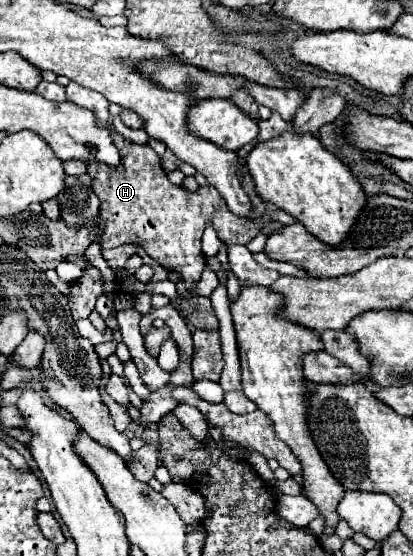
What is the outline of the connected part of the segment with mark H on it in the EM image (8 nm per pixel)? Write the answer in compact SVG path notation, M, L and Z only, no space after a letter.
M116 135L116 147L120 147L120 153L124 155L124 163L120 163L120 167L93 161L87 169L93 180L92 188L100 197L98 217L106 223L104 233L98 237L104 249L138 243L166 271L180 273L186 281L186 288L190 289L193 283L198 282L206 265L200 239L208 221L216 227L222 243L248 243L260 233L256 223L248 223L248 219L232 215L214 187L204 185L196 193L190 193L180 185L172 185L152 147L136 145L122 135Z

